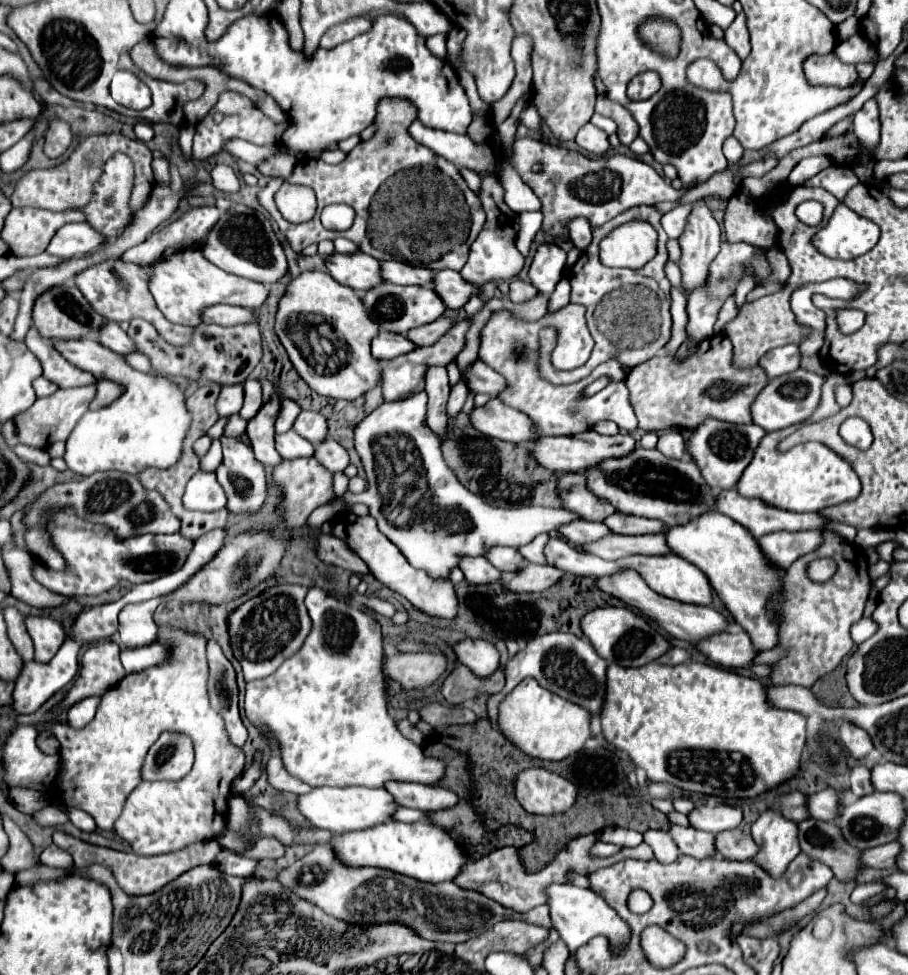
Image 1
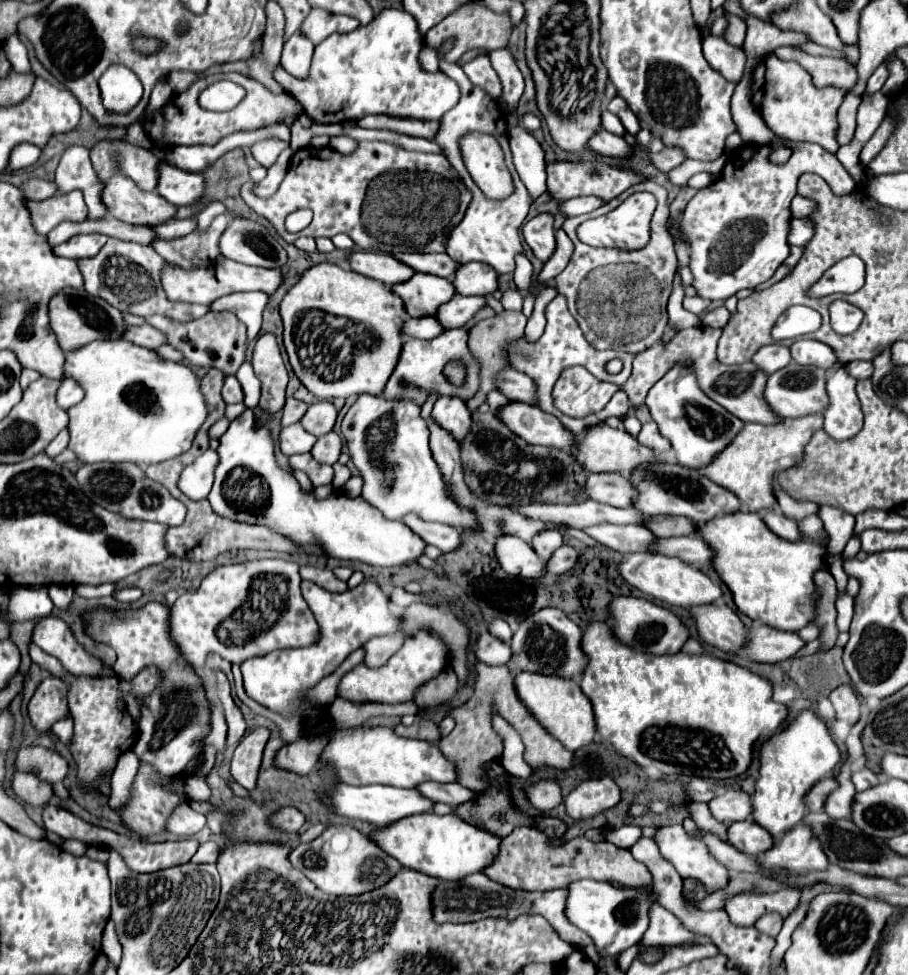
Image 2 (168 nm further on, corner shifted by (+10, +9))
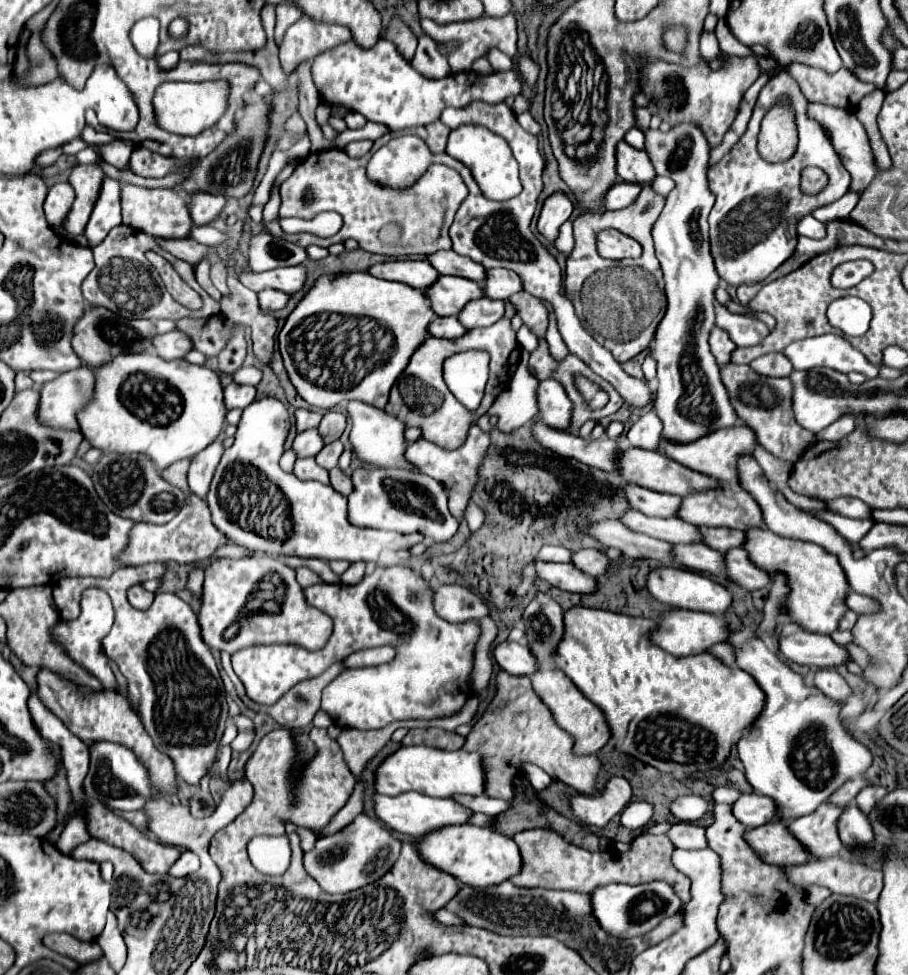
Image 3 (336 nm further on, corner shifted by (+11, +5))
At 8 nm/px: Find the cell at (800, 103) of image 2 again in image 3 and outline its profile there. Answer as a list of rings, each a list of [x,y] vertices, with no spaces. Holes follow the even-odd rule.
[[[811,103],[809,105],[809,115],[813,119],[817,119],[829,133],[843,165],[847,167],[847,171],[851,173],[851,193],[857,193],[857,195],[863,195],[863,191],[871,185],[871,181],[877,177],[877,173],[881,171],[877,165],[875,165],[875,157],[871,153],[871,145],[869,145],[869,137],[867,137],[867,131],[863,129],[863,125],[859,125],[855,113],[847,111],[847,109],[837,109],[837,107],[829,107],[829,105],[823,105],[823,103]]]

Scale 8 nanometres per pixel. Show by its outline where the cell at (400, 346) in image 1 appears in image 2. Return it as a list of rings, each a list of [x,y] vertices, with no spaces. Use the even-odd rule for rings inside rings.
[[[420,317],[420,319],[408,319],[402,323],[400,329],[402,337],[416,337],[416,339],[432,339],[442,333],[442,327],[436,323],[434,317]]]

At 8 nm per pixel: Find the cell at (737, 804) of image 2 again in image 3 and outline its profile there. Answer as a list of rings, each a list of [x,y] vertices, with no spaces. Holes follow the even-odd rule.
[[[749,793],[749,795],[741,795],[735,803],[733,803],[733,815],[747,825],[749,829],[753,827],[761,827],[773,819],[779,819],[779,813],[775,809],[775,801],[771,801],[771,797],[765,795],[757,795],[757,793]]]

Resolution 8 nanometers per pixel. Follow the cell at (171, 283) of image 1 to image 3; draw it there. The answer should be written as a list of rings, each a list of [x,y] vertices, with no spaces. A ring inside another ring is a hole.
[[[303,265],[279,267],[279,269],[271,269],[271,271],[263,271],[263,273],[243,271],[239,275],[239,279],[243,285],[247,285],[249,289],[253,289],[257,293],[261,289],[279,289],[285,293],[297,293],[305,285],[307,267],[303,267]]]

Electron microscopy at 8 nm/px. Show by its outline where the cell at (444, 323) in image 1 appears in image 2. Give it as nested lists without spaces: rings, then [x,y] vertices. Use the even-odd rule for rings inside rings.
[[[452,297],[452,301],[444,303],[440,307],[440,313],[436,313],[434,317],[440,321],[440,325],[444,325],[444,329],[454,329],[454,327],[462,327],[480,307],[484,305],[482,297]]]

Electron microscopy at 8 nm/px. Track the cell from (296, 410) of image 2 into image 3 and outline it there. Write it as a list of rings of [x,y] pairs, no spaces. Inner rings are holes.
[[[297,409],[295,417],[297,417],[297,431],[301,433],[301,431],[307,431],[307,429],[317,427],[323,415],[321,413],[315,413],[315,411],[307,411],[307,409]]]

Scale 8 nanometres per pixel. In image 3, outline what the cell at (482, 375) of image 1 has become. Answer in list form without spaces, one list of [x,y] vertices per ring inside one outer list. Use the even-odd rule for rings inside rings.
[[[543,379],[539,383],[537,391],[539,399],[539,415],[541,421],[557,431],[569,431],[571,429],[571,413],[573,413],[573,403],[569,401],[563,385],[555,379]]]

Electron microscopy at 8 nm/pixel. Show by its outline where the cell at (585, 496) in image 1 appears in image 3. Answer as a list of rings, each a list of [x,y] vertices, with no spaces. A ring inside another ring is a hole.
[[[627,485],[627,501],[631,503],[633,509],[639,509],[645,515],[653,517],[675,517],[681,507],[679,497],[643,489],[639,485]]]

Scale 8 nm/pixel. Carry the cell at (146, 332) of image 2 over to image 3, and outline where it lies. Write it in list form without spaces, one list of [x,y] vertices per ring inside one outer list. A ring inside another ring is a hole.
[[[179,331],[157,335],[153,339],[153,345],[155,345],[157,355],[163,359],[183,359],[193,349],[191,337],[187,337],[185,333],[179,333]]]

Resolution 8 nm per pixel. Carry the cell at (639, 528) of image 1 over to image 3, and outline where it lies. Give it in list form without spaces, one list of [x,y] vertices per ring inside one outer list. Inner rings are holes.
[[[701,527],[705,545],[717,551],[727,551],[727,549],[735,549],[735,547],[743,547],[745,545],[745,531],[737,531],[737,529],[713,529],[713,527]]]

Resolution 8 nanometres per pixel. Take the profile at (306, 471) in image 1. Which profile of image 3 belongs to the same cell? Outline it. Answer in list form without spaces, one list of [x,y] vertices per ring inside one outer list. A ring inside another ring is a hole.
[[[313,457],[297,459],[293,473],[295,473],[299,479],[315,479],[315,481],[319,481],[319,483],[329,483],[329,471],[323,469],[323,467],[319,467]]]

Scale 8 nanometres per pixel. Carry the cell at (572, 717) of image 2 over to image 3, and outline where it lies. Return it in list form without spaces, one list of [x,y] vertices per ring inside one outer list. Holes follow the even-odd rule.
[[[539,669],[537,673],[531,675],[531,681],[533,681],[535,693],[551,709],[551,713],[553,713],[555,721],[561,725],[561,729],[569,731],[575,737],[575,753],[577,755],[599,753],[607,745],[611,731],[609,731],[603,711],[595,703],[591,703],[585,695],[581,695],[577,685],[561,669]]]

